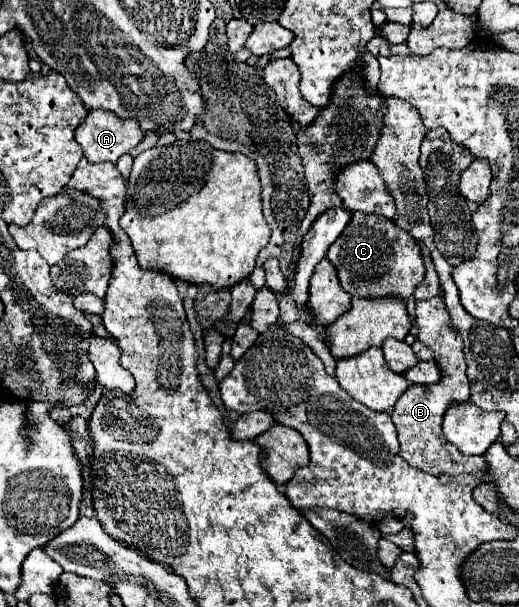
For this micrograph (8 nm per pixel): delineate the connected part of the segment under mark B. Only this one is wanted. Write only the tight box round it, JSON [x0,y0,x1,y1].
[392,296,486,478]

